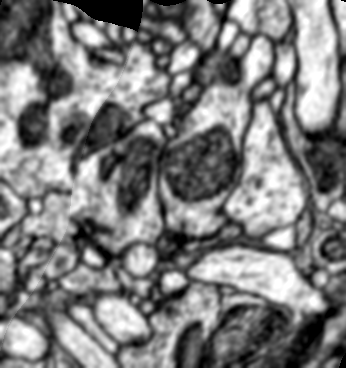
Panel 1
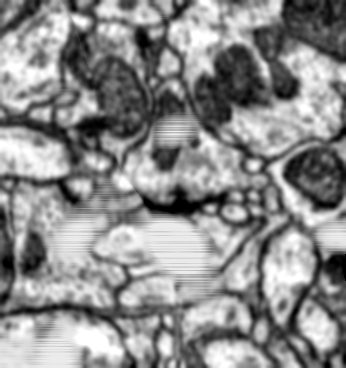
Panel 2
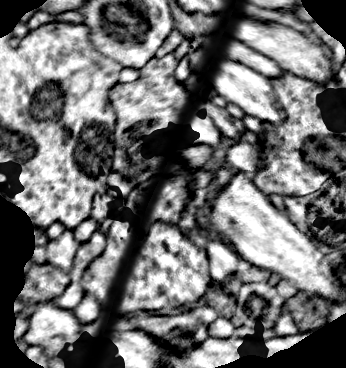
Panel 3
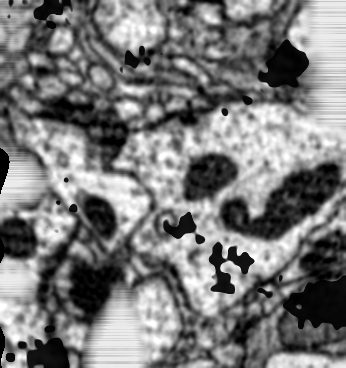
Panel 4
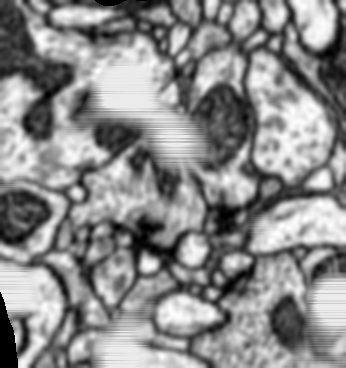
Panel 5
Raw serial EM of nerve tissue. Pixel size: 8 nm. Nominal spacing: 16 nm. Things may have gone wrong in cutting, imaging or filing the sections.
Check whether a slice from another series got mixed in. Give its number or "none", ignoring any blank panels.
4

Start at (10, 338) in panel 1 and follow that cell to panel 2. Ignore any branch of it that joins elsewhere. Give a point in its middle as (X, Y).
(239, 357)

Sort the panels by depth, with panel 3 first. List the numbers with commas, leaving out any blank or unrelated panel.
3, 1, 5, 2

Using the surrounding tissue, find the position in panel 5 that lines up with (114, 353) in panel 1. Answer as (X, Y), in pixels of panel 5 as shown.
(189, 349)

